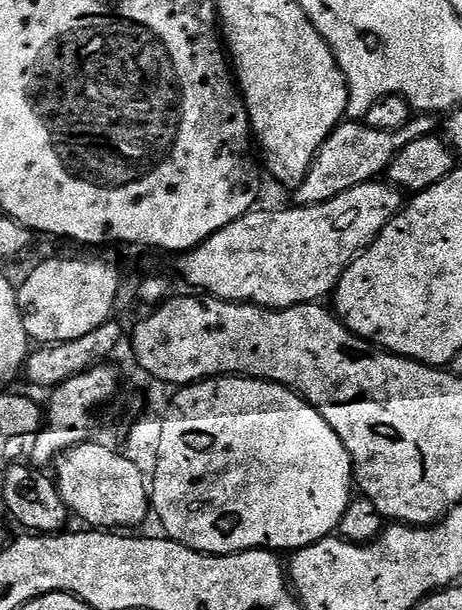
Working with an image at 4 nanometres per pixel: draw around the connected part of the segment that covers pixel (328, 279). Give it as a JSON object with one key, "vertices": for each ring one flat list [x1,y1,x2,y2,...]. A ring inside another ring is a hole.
{"vertices":[[373,180,366,184,358,184,358,188,350,188,350,192,342,192,342,196,338,196,334,200,326,200,322,204,314,204,313,206,289,205,289,210,260,210,254,208,249,214,243,214,238,220,234,220,234,224,230,224,226,228,222,228,218,232,214,232,214,236,210,236,202,244,198,244,194,249,181,253,180,258,176,262,176,266,180,269,180,274,193,286,193,291,203,292,205,295,221,298,223,302,243,302,249,306,265,306,267,310,285,310,291,306,306,306,309,304,319,303,320,298,324,298,335,291,336,286,340,282,340,277,346,272,346,268,350,268,350,264,356,258,360,257,365,250,371,246,372,241,382,232,382,228,386,228,386,224,390,224,390,220,394,220,394,216,400,213,406,205,405,195,387,180]]}

